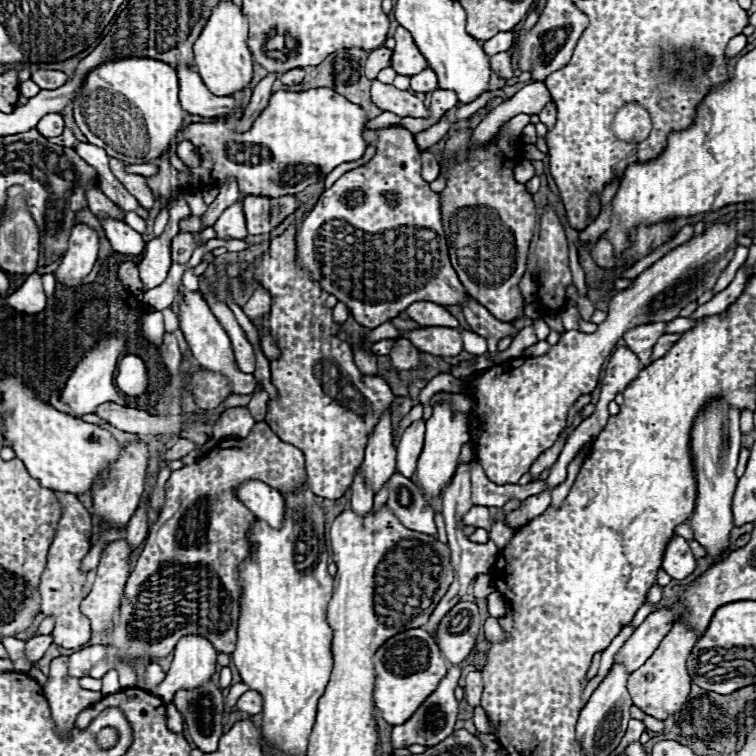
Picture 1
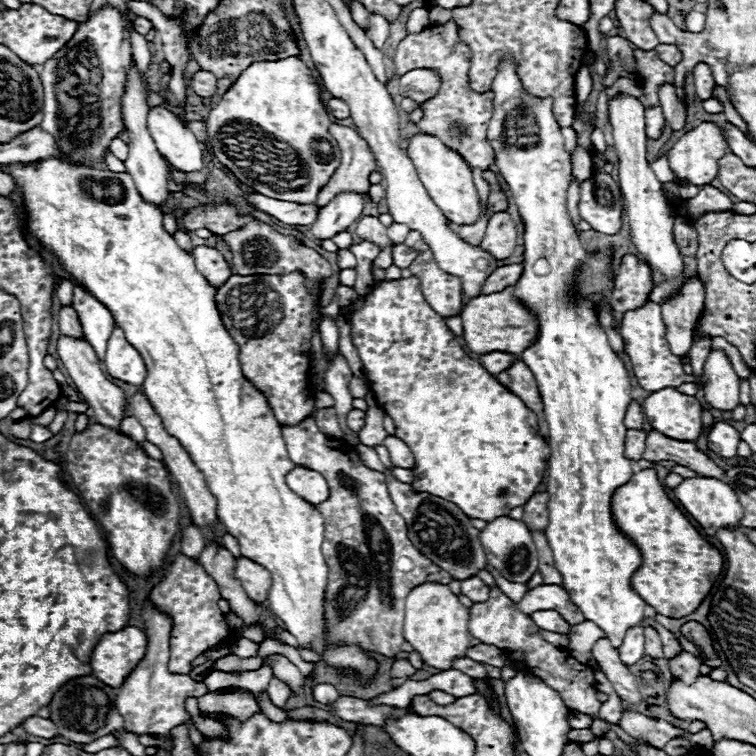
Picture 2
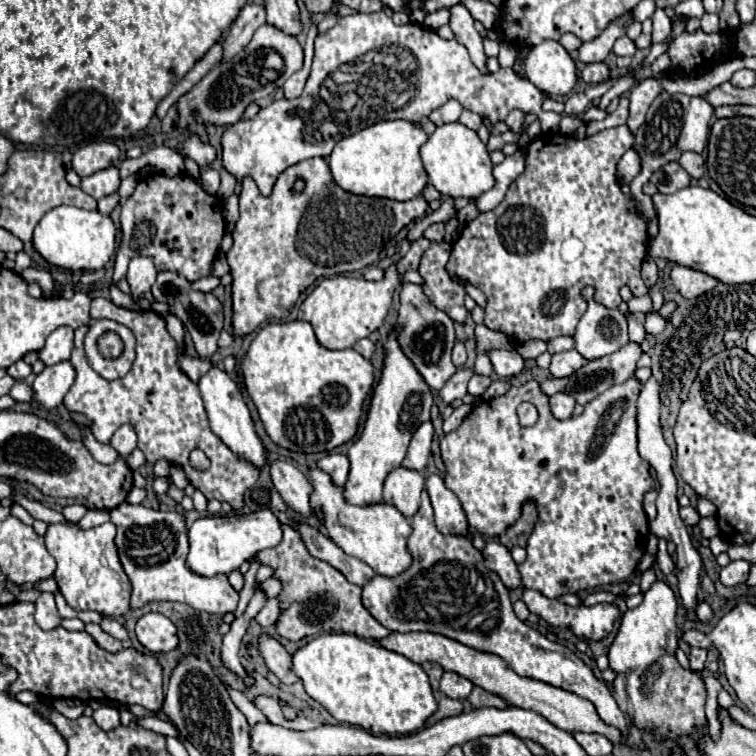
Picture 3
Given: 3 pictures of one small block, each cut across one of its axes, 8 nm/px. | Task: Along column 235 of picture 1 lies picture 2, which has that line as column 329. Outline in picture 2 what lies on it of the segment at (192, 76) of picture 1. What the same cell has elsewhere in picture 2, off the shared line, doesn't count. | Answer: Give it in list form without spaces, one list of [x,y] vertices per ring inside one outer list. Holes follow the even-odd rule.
[[[330,98],[330,100],[326,102],[326,110],[328,110],[334,118],[338,118],[338,120],[344,120],[344,118],[350,116],[348,106],[346,106],[342,100],[338,100],[338,98]]]

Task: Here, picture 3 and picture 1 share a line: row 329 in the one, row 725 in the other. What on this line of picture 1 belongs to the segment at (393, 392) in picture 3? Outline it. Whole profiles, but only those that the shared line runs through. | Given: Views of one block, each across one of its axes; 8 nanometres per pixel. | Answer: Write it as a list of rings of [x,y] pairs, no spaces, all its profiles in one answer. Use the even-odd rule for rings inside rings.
[[[412,628],[386,640],[374,656],[374,668],[376,710],[392,726],[404,724],[446,676],[446,660],[442,658],[436,640],[424,628]]]

